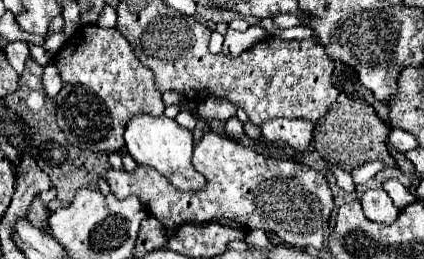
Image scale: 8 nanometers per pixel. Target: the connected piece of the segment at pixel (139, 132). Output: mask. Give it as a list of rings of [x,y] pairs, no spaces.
[[[135,115],[127,123],[127,129],[125,129],[125,145],[127,145],[127,153],[137,163],[143,163],[143,165],[159,171],[179,191],[203,191],[203,187],[207,185],[205,175],[195,171],[191,165],[193,135],[189,129],[177,125],[175,119],[169,119],[165,115],[161,115],[161,117]]]

